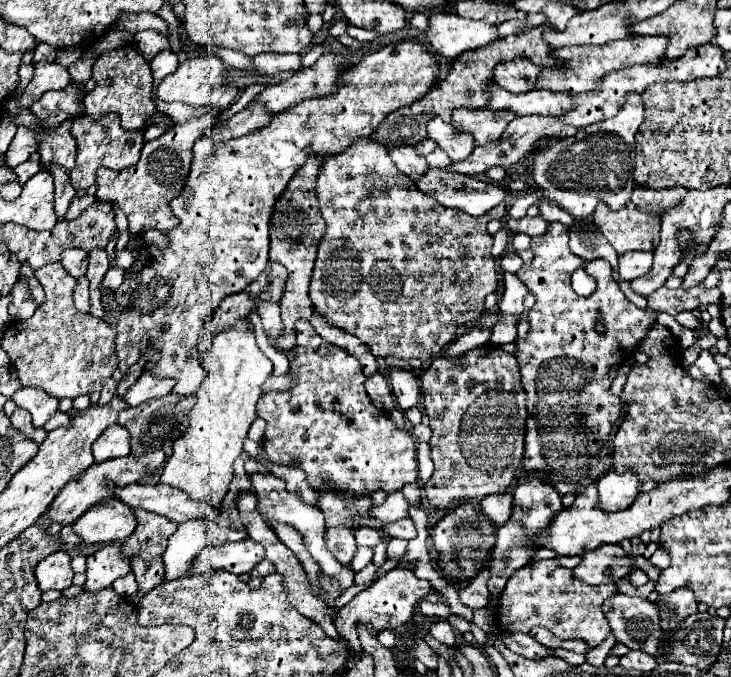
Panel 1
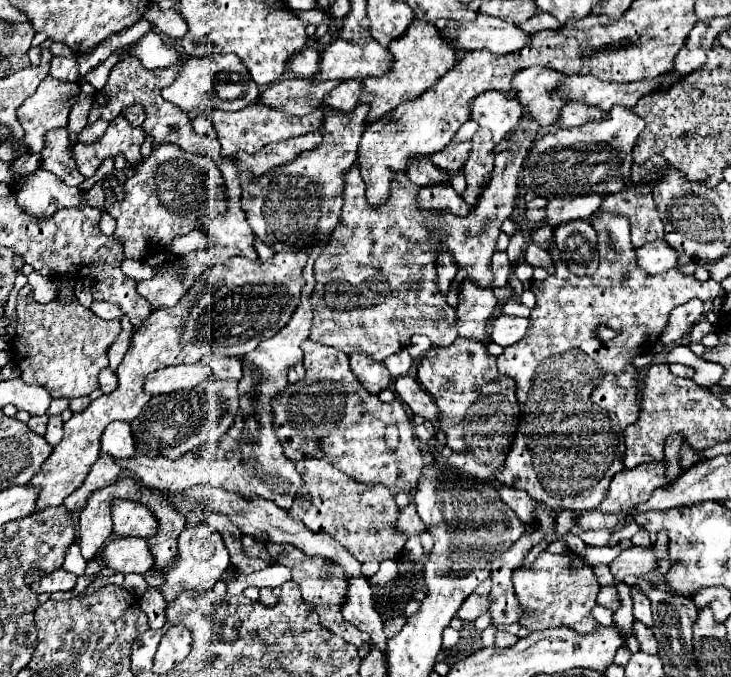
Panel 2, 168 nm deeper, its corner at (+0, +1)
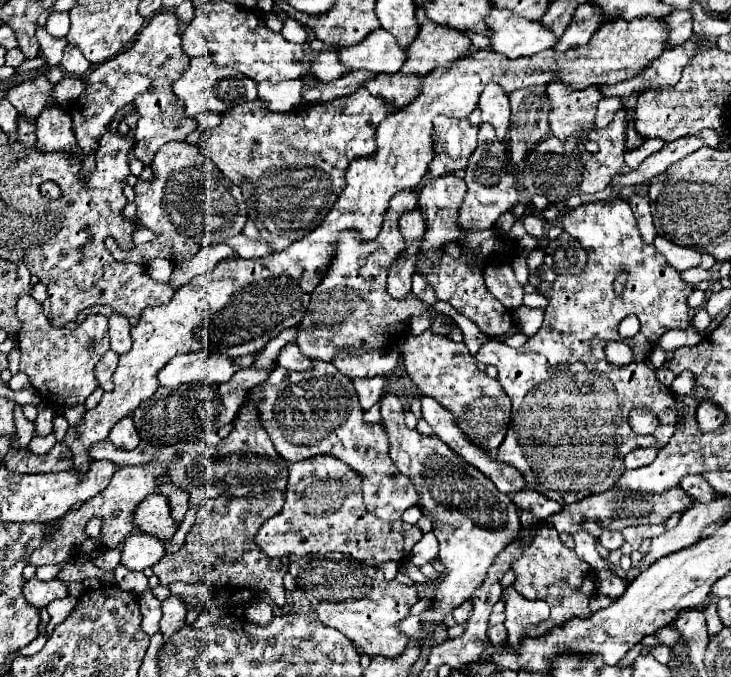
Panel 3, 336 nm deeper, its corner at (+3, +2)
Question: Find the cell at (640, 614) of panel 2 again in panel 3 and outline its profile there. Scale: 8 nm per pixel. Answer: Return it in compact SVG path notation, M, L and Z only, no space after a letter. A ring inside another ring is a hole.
M658 630L656 632L658 634L658 642L660 644L664 644L664 646L674 646L676 642L680 642L682 638L680 638L680 632L672 632L672 630Z

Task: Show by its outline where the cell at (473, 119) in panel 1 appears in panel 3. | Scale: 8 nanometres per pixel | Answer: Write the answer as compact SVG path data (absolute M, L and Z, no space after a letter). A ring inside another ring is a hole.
M490 82L482 90L478 106L482 110L482 122L492 124L496 130L496 136L504 140L510 128L510 106L508 106L508 96L502 90L502 86L496 82Z

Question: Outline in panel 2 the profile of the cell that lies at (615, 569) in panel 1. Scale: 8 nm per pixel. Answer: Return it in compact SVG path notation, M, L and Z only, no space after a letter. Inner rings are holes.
M631 547L631 549L621 551L619 557L613 563L609 563L609 569L615 579L627 581L627 579L635 579L635 577L655 571L657 563L659 563L659 557L655 557L651 549Z

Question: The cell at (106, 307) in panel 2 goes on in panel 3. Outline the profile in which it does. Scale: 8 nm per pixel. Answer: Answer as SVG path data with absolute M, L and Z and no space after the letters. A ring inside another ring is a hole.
M114 314L108 318L110 322L110 348L116 354L124 354L130 350L132 346L132 338L130 338L130 324L124 316Z

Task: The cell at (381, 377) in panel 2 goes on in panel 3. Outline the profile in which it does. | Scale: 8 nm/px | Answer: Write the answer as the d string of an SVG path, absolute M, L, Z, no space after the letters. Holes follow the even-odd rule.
M358 378L354 382L358 400L360 400L360 406L362 406L364 412L380 400L384 386L386 386L386 378Z

